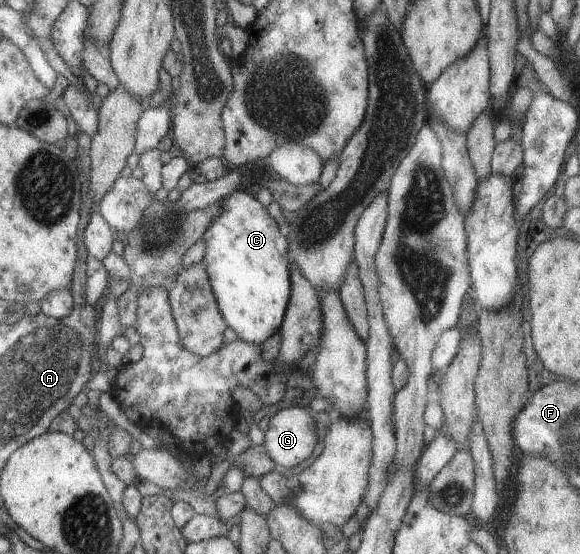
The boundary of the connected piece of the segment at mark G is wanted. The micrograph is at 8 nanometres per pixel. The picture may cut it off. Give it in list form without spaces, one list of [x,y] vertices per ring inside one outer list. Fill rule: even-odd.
[[[304,407],[277,410],[268,421],[263,447],[277,470],[307,459],[316,444],[316,423]]]

